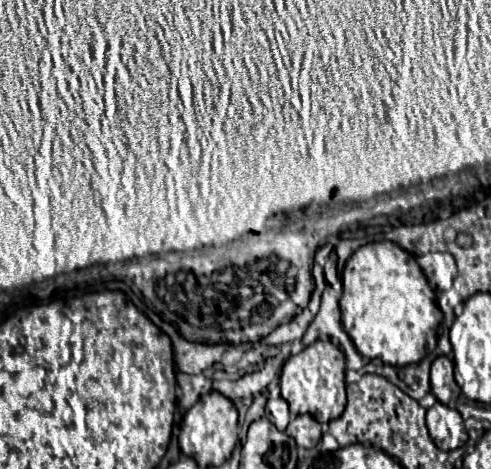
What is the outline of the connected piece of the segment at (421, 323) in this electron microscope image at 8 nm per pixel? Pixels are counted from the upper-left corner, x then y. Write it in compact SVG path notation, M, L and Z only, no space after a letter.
M389 240L365 244L351 254L343 270L343 296L339 304L343 314L343 328L359 354L367 360L379 358L391 366L407 366L423 360L437 346L437 326L443 320L443 312L435 302L435 292L431 290L415 256Z

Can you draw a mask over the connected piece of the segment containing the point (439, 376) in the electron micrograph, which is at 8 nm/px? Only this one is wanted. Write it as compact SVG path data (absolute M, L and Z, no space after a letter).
M439 356L431 366L431 394L441 404L449 404L457 400L461 388L453 378L453 360L449 356Z

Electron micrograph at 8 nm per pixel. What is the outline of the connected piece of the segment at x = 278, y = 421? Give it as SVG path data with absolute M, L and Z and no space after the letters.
M282 397L277 400L269 400L266 404L266 410L269 410L273 424L279 428L279 432L285 432L287 424L289 424L289 406Z

